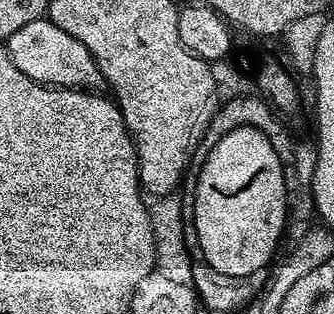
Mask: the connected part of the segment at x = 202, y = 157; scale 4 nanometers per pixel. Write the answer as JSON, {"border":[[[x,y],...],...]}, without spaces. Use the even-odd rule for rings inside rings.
{"border":[[[237,95],[234,99],[229,99],[225,103],[225,107],[221,107],[213,115],[213,120],[205,127],[205,136],[196,140],[195,146],[192,148],[189,165],[185,172],[185,176],[181,179],[179,188],[179,204],[182,209],[183,223],[183,239],[186,241],[188,248],[197,247],[197,234],[195,233],[195,213],[193,212],[193,190],[197,188],[197,175],[201,171],[202,165],[207,161],[207,153],[211,153],[211,149],[215,145],[219,145],[219,141],[223,141],[223,137],[227,133],[231,133],[231,129],[239,129],[240,127],[254,127],[259,129],[269,138],[271,145],[275,149],[275,153],[281,162],[281,168],[285,174],[285,189],[296,188],[297,179],[295,176],[295,139],[289,136],[289,131],[280,123],[278,116],[275,114],[273,107],[269,105],[265,99],[256,97],[252,99],[249,95]]]}

